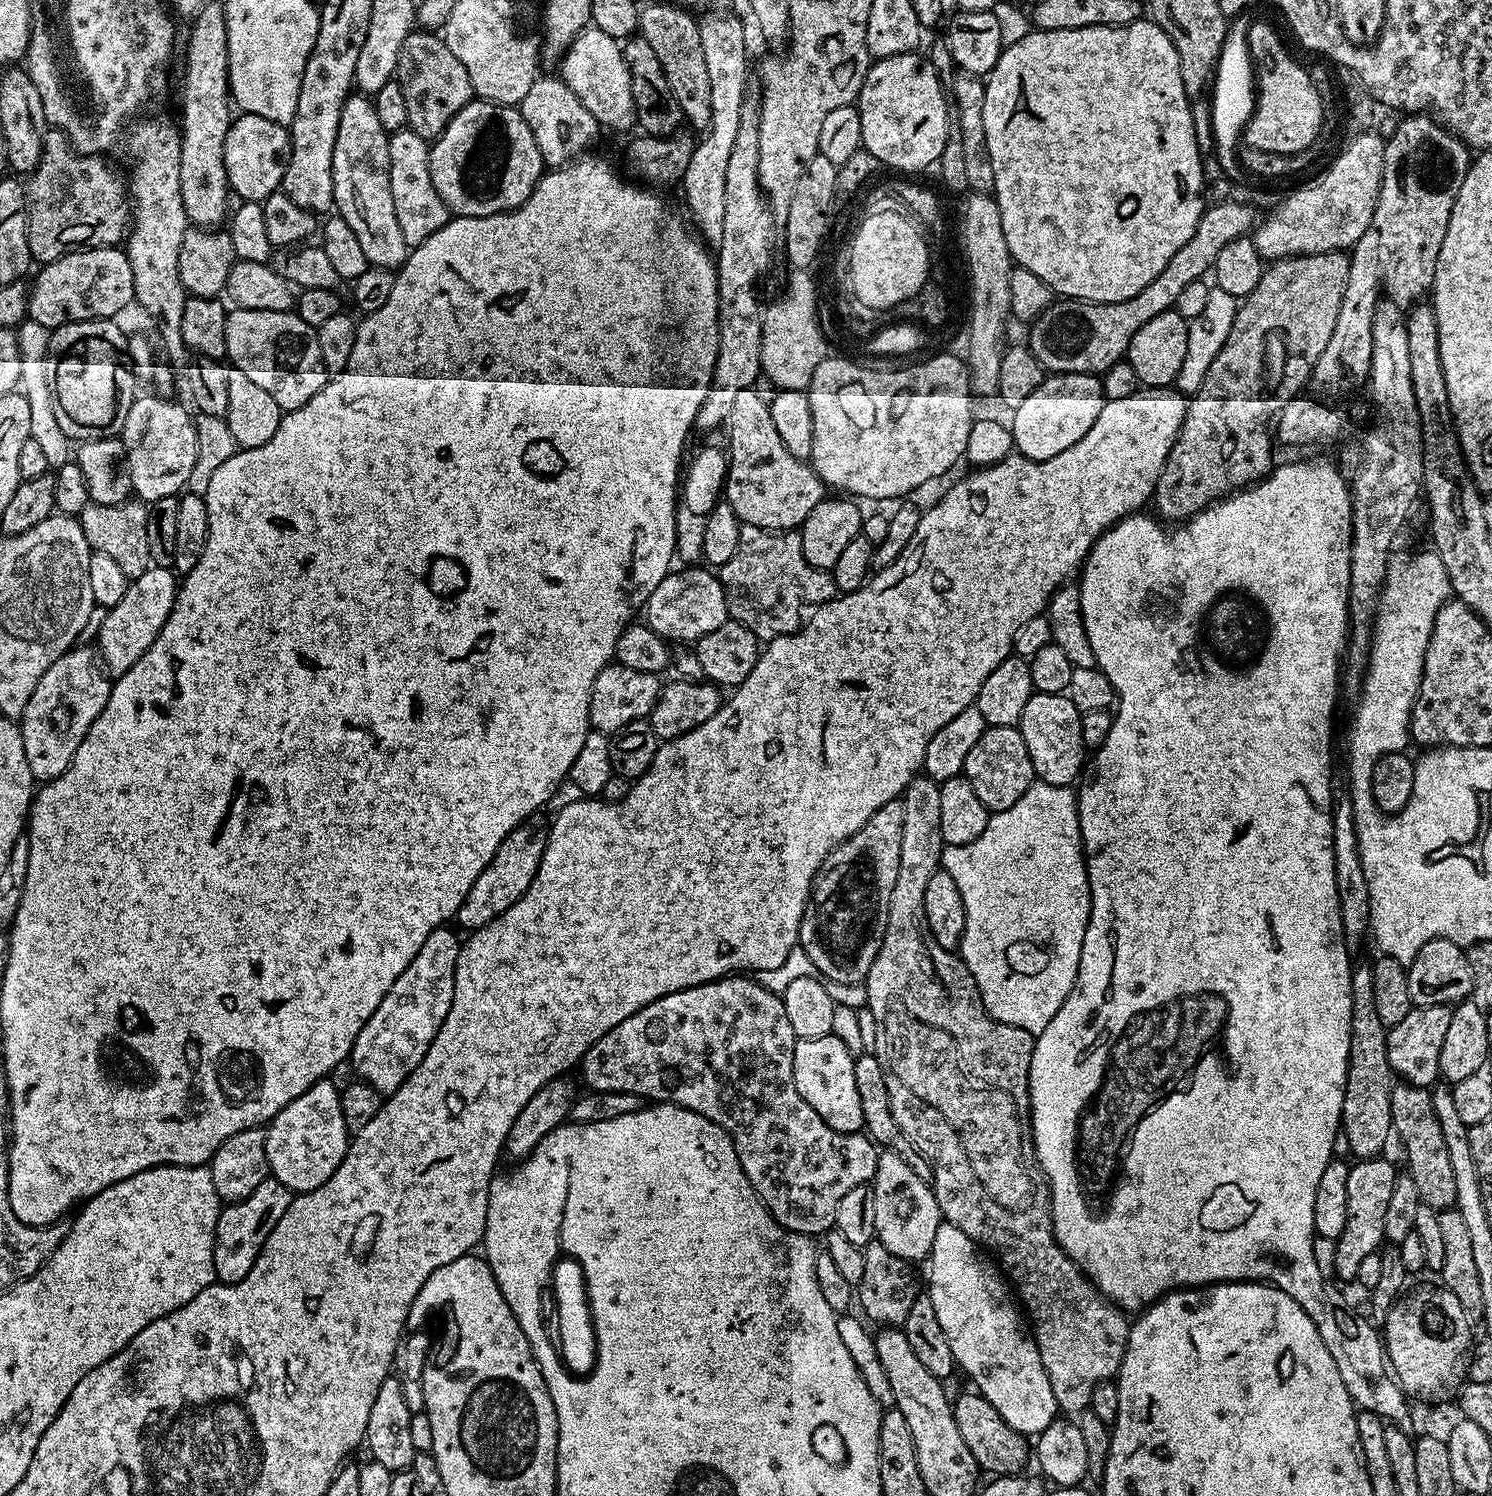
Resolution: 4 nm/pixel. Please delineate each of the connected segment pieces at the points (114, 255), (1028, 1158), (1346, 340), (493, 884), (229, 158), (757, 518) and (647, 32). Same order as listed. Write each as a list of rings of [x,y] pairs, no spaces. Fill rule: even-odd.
[[[123,247],[82,248],[79,252],[71,252],[54,262],[43,265],[39,269],[36,281],[31,281],[28,294],[28,315],[33,325],[44,330],[61,328],[74,320],[106,320],[119,317],[119,312],[129,303],[135,301],[134,270],[130,270],[130,258]]]
[[[918,774],[906,786],[900,801],[902,802],[902,854],[898,854],[898,878],[894,878],[894,890],[890,890],[890,898],[888,899],[888,917],[886,918],[884,941],[870,966],[870,974],[866,981],[868,992],[866,1007],[873,1012],[874,1022],[877,1023],[877,1044],[874,1055],[878,1058],[878,1062],[884,1071],[886,1090],[890,1094],[890,1110],[894,1114],[894,1122],[898,1122],[902,1134],[906,1134],[906,1138],[910,1138],[912,1145],[930,1162],[932,1167],[932,1193],[936,1196],[941,1217],[947,1223],[958,1226],[958,1230],[962,1230],[962,1234],[969,1236],[981,1248],[995,1257],[1003,1275],[1010,1281],[1015,1295],[1022,1301],[1023,1307],[1030,1317],[1030,1327],[1032,1335],[1036,1338],[1038,1354],[1042,1354],[1042,1366],[1046,1370],[1046,1378],[1050,1378],[1050,1386],[1054,1390],[1057,1409],[1064,1414],[1082,1412],[1091,1405],[1094,1390],[1102,1382],[1112,1380],[1119,1373],[1128,1347],[1130,1320],[1128,1324],[1127,1318],[1129,1319],[1129,1317],[1121,1309],[1117,1308],[1107,1296],[1103,1296],[1096,1289],[1096,1285],[1088,1279],[1088,1275],[1065,1254],[1060,1243],[1056,1241],[1056,1233],[1052,1226],[1050,1185],[1048,1179],[1044,1177],[1044,1171],[1040,1168],[1040,1163],[1036,1157],[1036,1147],[1032,1141],[1032,1107],[1030,1106],[1030,1090],[1028,1089],[1028,1071],[1032,1068],[1030,1058],[1034,1054],[1036,1036],[1018,1026],[1006,1026],[989,1016],[988,1011],[984,1009],[983,1002],[980,1000],[978,986],[974,982],[970,970],[964,965],[963,960],[960,959],[956,952],[947,952],[942,946],[938,946],[938,942],[934,942],[934,938],[930,934],[930,926],[926,922],[926,885],[930,883],[930,877],[935,872],[941,871],[940,856],[946,847],[942,838],[942,794],[940,793],[939,783],[931,780],[926,775]]]
[[[1408,114],[1403,117],[1404,120],[1396,128],[1396,133],[1392,137],[1387,137],[1384,146],[1384,169],[1382,170],[1382,178],[1380,179],[1380,193],[1378,194],[1378,202],[1374,206],[1374,218],[1370,222],[1370,226],[1366,230],[1366,234],[1362,234],[1362,238],[1358,238],[1358,242],[1350,250],[1350,259],[1348,261],[1348,278],[1346,280],[1346,294],[1342,294],[1342,310],[1338,310],[1338,322],[1334,322],[1334,334],[1330,334],[1330,343],[1327,344],[1326,350],[1322,350],[1322,358],[1318,358],[1318,362],[1312,371],[1311,383],[1317,384],[1320,388],[1325,388],[1328,392],[1340,392],[1343,388],[1352,388],[1355,384],[1364,384],[1370,374],[1370,366],[1372,365],[1372,327],[1374,326],[1374,314],[1376,306],[1381,299],[1380,287],[1385,284],[1392,293],[1390,299],[1401,310],[1407,309],[1409,306],[1415,305],[1421,298],[1427,297],[1432,291],[1432,283],[1434,282],[1434,270],[1438,266],[1438,250],[1442,250],[1442,241],[1446,238],[1446,226],[1450,226],[1450,210],[1454,210],[1454,202],[1458,198],[1458,190],[1462,190],[1462,182],[1466,178],[1469,167],[1474,159],[1473,153],[1463,140],[1459,140],[1454,133],[1449,132],[1443,124],[1437,122],[1428,114]]]
[[[525,822],[510,830],[510,834],[506,834],[494,858],[486,866],[486,870],[478,874],[478,879],[474,881],[474,886],[470,886],[470,894],[466,894],[462,906],[458,906],[455,923],[460,923],[462,927],[468,928],[467,930],[486,926],[494,922],[494,918],[510,910],[510,906],[514,906],[514,902],[518,902],[518,898],[522,898],[522,894],[530,890],[530,882],[534,882],[538,874],[538,866],[542,862],[542,854],[548,841],[548,828],[532,823],[536,822]]]
[[[240,114],[233,119],[226,134],[224,157],[226,158],[226,174],[230,188],[240,198],[257,198],[263,201],[273,190],[280,188],[286,170],[286,162],[290,158],[292,137],[289,129],[278,122],[270,122],[270,118],[258,118]]]
[[[755,387],[747,388],[734,398],[734,406],[723,422],[728,428],[727,480],[723,495],[741,524],[765,528],[768,532],[791,532],[826,499],[822,483],[811,463],[794,458],[778,438],[770,422],[768,401],[758,398]],[[728,495],[728,496],[727,496]]]
[[[676,4],[643,5],[639,9],[638,32],[646,38],[646,42],[650,42],[654,58],[662,62],[662,74],[666,74],[666,82],[682,110],[687,127],[706,130],[710,126],[710,78],[706,71],[706,58],[702,55],[700,26],[691,11]]]

